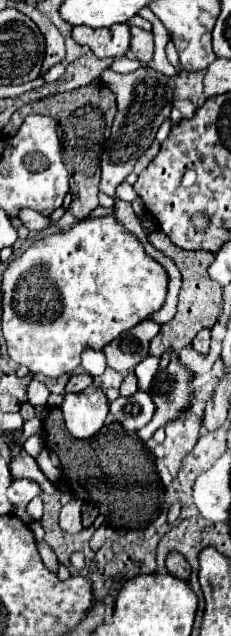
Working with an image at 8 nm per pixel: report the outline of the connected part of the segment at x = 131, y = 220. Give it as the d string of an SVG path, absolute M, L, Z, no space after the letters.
M117 200L117 202L115 202L115 216L117 216L117 220L132 234L133 232L137 232L139 228L142 228L131 203Z

